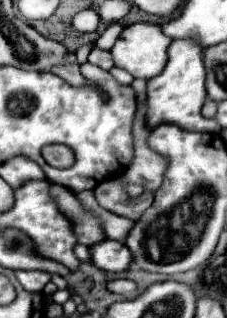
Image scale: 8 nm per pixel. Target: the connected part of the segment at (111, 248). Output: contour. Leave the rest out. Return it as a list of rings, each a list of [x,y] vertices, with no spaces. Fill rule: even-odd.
[[[104,239],[96,245],[92,245],[90,253],[92,253],[92,263],[98,269],[112,271],[112,273],[120,273],[120,271],[128,269],[128,263],[132,261],[132,253],[128,251],[128,247],[122,241]]]

